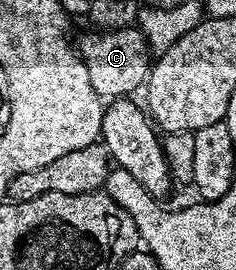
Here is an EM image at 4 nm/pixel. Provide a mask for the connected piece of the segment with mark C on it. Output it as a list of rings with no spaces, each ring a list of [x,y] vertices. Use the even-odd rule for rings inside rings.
[[[137,26],[125,27],[119,31],[91,30],[91,35],[86,35],[82,40],[77,40],[76,50],[86,62],[88,69],[88,81],[92,81],[92,89],[101,95],[103,100],[113,101],[123,97],[133,96],[134,90],[141,88],[146,82],[146,76],[150,73],[152,66],[152,52],[146,43],[146,38],[142,35]]]

